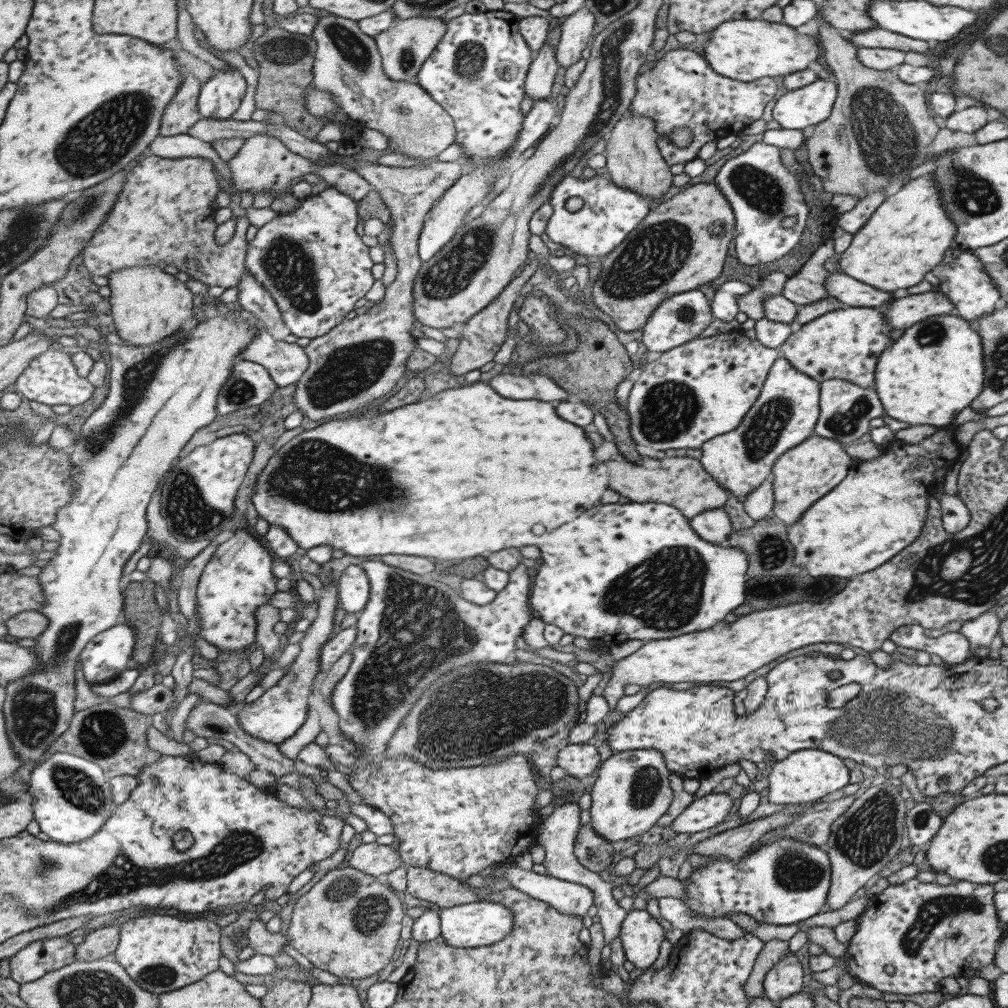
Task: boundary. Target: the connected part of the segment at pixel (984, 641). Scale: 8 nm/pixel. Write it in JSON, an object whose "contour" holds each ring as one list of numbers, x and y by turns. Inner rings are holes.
{"contour":[[982,612,977,619,965,621,960,626,960,633,967,638,970,646,969,657,975,657,973,655,973,649,976,646,989,645,989,642,993,640,993,636,998,632,1000,620,993,612]]}

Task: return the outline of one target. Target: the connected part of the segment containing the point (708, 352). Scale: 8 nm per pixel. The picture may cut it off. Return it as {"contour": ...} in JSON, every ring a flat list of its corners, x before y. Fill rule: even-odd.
{"contour":[[737,329,709,337,697,337,662,352,659,358,645,363,633,375,624,412,631,440,634,445,654,451,699,449,707,440,737,429,743,416,757,400,769,367,779,356,778,349,765,348,757,339,747,338]]}

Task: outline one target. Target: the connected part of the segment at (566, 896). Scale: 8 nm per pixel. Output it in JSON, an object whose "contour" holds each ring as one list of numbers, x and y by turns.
{"contour":[[510,862,499,864,491,876,505,877,513,888,541,900,563,915,583,917,593,903,593,894,586,886,557,880,552,876,521,870]]}

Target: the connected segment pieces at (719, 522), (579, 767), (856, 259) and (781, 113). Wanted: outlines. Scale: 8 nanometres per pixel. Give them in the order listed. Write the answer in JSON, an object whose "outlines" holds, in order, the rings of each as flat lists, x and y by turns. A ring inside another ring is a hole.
{"outlines":[[[722,507,700,512,688,521,693,532,698,534,701,540,711,542,713,545,721,546,733,531,729,523,729,517]],[[579,743,567,744,556,754,556,766,575,778,594,774,599,766,599,752,593,745]],[[925,173,885,197,867,222,852,234,849,246,840,254,837,270,873,288,902,294,941,262,944,252,954,245,954,234,956,228,945,214,934,174]],[[816,79,774,100,773,120,781,129,801,130,819,124,830,115,835,97,836,84,832,79]]]}

